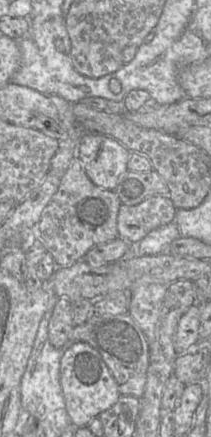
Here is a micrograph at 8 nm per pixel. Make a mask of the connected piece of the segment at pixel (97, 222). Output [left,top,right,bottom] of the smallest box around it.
[35,156,121,267]

